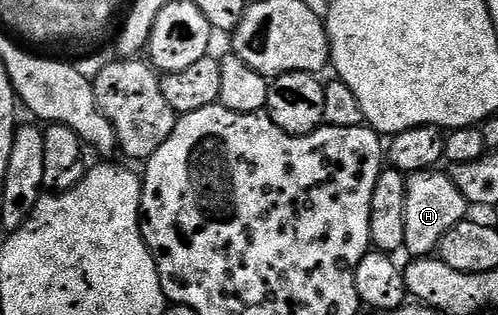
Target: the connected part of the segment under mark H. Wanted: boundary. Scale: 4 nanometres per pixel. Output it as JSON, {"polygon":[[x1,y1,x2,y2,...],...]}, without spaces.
{"polygon":[[446,171,413,172,407,176,407,197,405,198,405,242,403,248,411,258,427,258,438,249,441,238,460,222,468,219,467,199,453,186]]}

